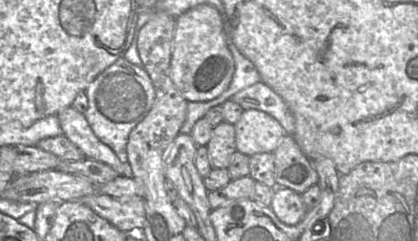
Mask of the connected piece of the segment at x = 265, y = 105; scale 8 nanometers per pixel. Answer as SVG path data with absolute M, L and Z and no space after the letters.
M263 81L242 89L229 100L239 104L244 110L256 109L275 118L284 128L286 135L293 135L294 117L280 95Z

